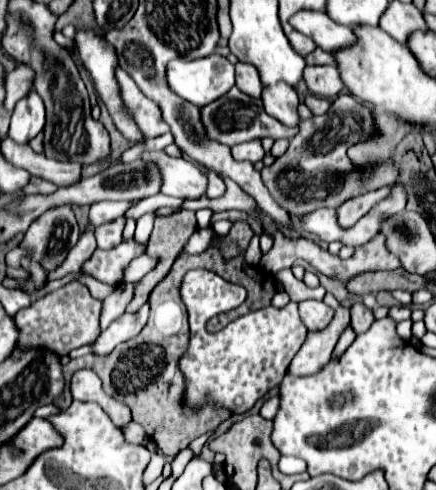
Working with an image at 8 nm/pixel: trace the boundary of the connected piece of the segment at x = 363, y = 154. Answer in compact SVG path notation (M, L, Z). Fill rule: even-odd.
M388 112L374 114L374 118L376 118L378 136L374 136L368 142L360 142L348 148L348 158L352 158L352 162L358 166L372 164L376 160L386 162L392 156L392 150L396 148L396 144L408 132L420 132L420 128L412 128L412 124L404 124L402 120L396 120L396 116Z

